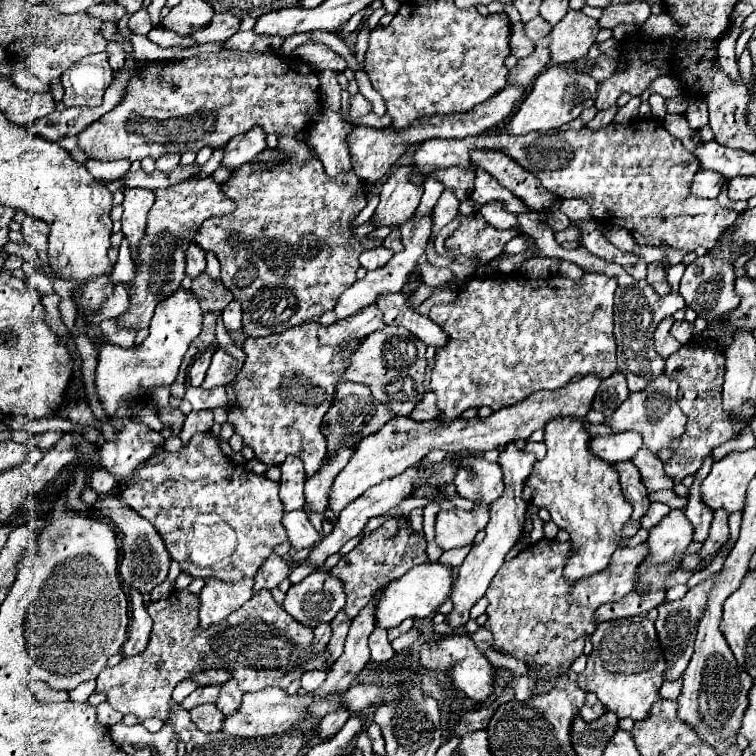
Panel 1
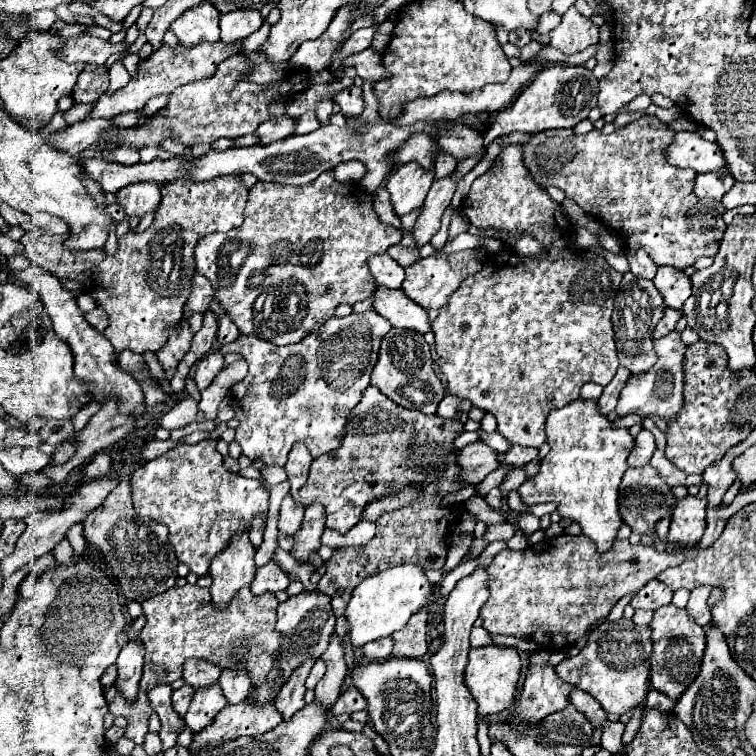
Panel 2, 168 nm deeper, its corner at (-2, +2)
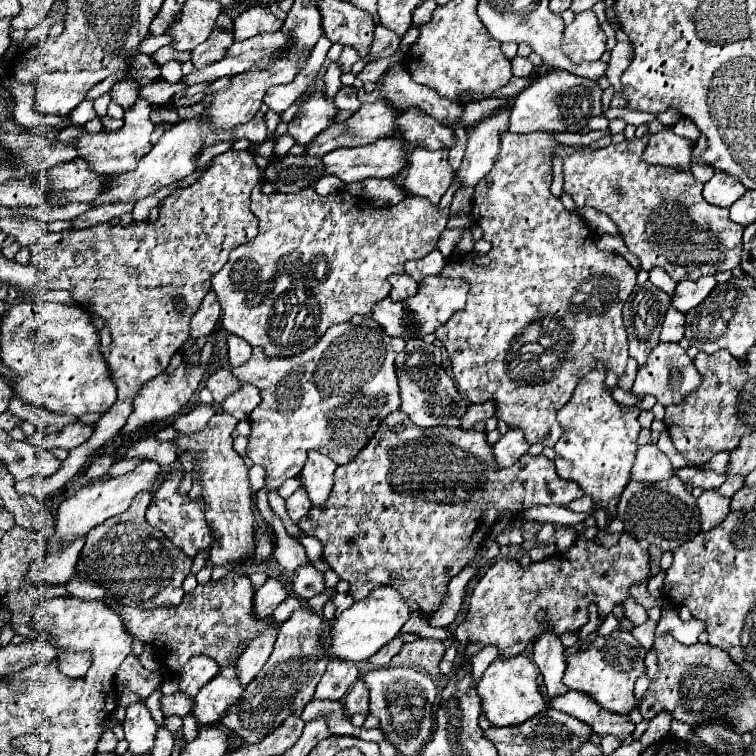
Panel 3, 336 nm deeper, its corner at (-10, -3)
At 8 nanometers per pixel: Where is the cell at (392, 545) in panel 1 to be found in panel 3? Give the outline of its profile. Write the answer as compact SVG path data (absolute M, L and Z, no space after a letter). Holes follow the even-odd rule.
M401 410L385 416L369 444L355 456L355 460L337 466L333 478L335 484L329 498L321 506L313 506L307 518L299 522L299 528L305 534L323 540L323 558L341 580L351 584L349 594L355 600L365 598L379 582L391 582L405 598L413 598L425 612L435 612L439 608L439 604L433 604L437 594L441 592L443 600L447 582L473 560L475 548L483 542L483 532L491 532L493 524L505 512L517 514L533 504L565 506L583 496L579 494L579 486L563 482L557 476L553 462L543 454L525 454L515 466L507 468L507 472L501 472L495 462L491 462L491 446L485 440L485 432L435 426L427 428L425 436L425 428L415 426Z

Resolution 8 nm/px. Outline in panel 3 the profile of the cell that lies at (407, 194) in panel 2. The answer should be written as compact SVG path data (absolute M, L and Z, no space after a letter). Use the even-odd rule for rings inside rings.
M421 146L409 158L407 178L403 190L411 196L429 198L431 204L439 204L445 190L451 186L455 172L447 164L447 150L423 150Z

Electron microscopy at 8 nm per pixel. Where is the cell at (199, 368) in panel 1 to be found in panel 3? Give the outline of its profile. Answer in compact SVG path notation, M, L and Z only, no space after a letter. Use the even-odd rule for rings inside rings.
M219 368L207 378L205 386L211 390L211 394L215 398L215 404L221 404L231 392L235 392L239 388L239 380L229 370Z

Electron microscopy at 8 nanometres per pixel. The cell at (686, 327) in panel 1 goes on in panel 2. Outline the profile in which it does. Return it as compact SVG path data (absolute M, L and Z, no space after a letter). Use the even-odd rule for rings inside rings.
M673 331L657 339L655 351L657 351L657 363L647 373L631 375L627 385L623 387L619 403L615 407L617 415L637 413L647 419L651 419L653 415L659 415L665 421L675 419L679 415L683 407L683 361L685 361L685 345L681 341L681 335Z

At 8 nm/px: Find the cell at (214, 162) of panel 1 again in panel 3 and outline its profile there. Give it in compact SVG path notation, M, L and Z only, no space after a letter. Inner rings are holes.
M283 134L283 136L275 138L273 152L275 152L275 154L287 154L287 152L291 150L291 146L293 146L293 144L295 144L295 142L293 142L293 138L291 138L289 134Z

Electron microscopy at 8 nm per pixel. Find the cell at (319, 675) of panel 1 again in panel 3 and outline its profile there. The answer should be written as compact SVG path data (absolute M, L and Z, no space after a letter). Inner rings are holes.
M333 658L325 674L321 676L321 682L317 684L315 698L317 700L341 700L349 692L357 676L359 676L359 670L353 662Z

